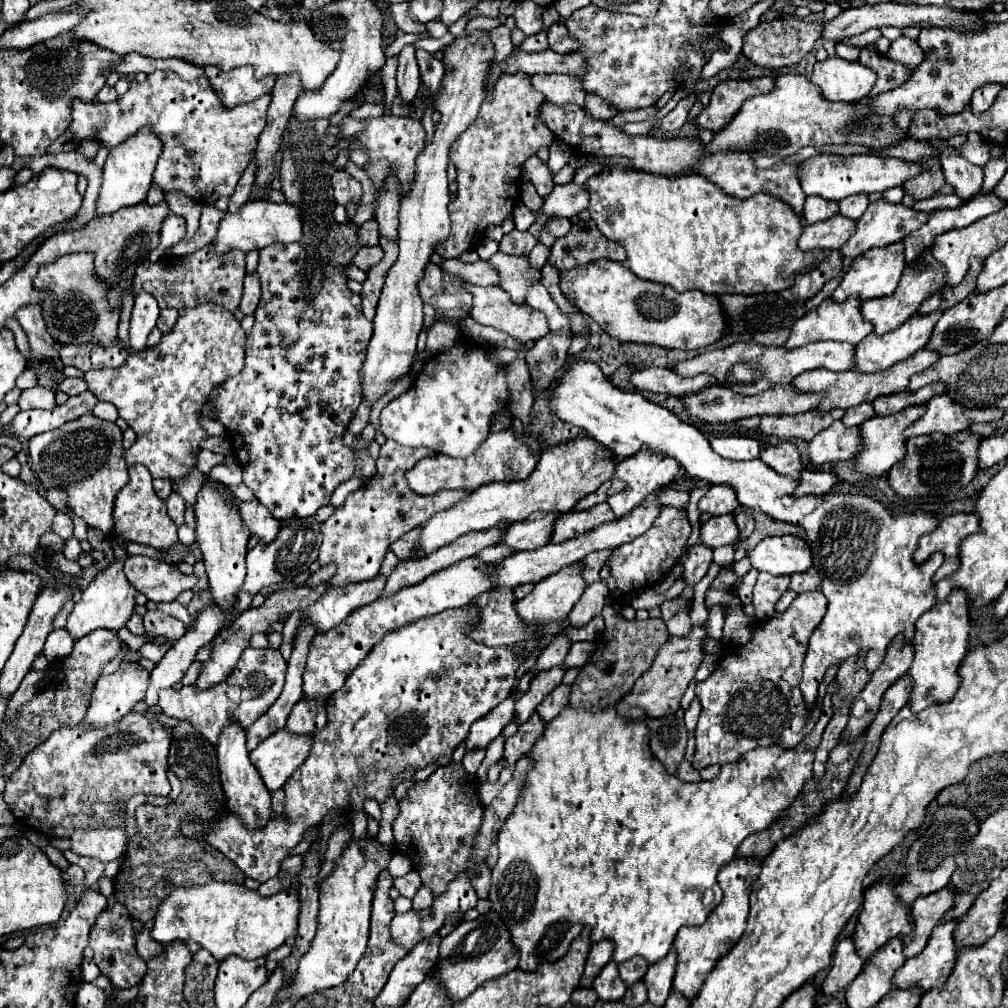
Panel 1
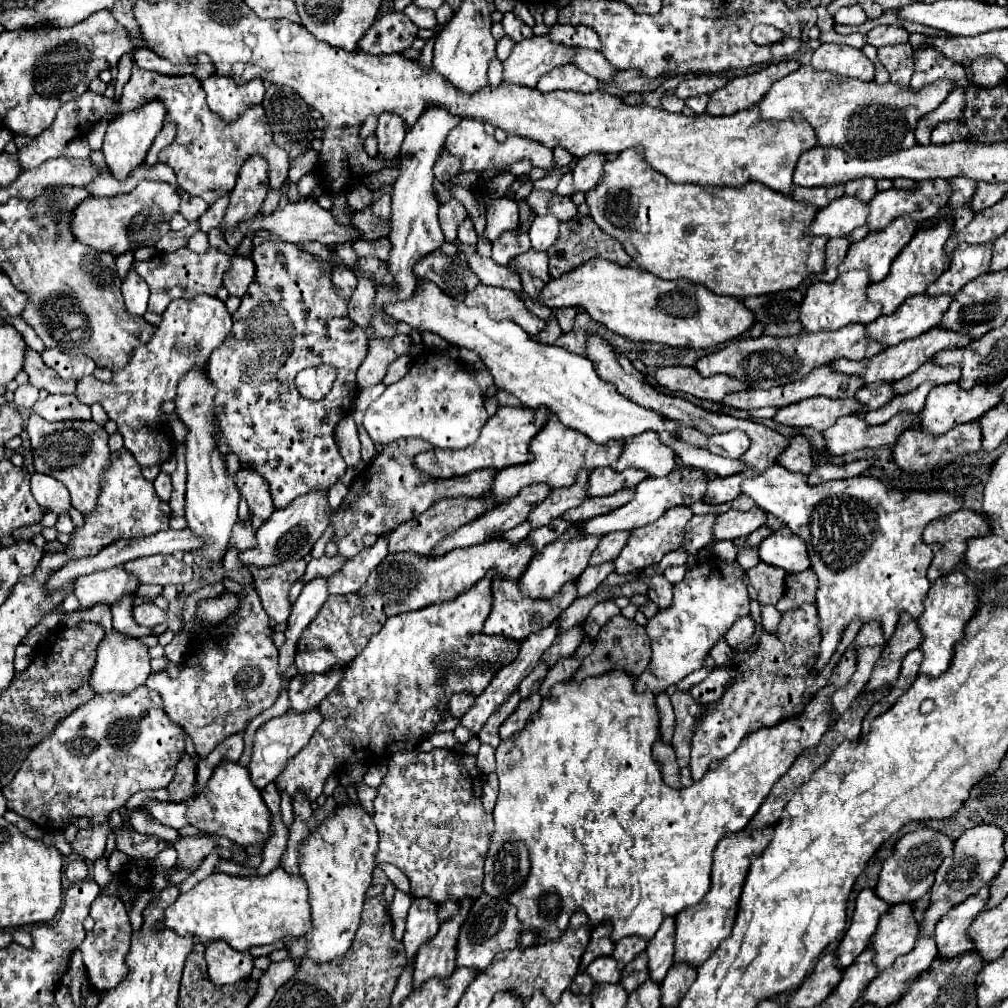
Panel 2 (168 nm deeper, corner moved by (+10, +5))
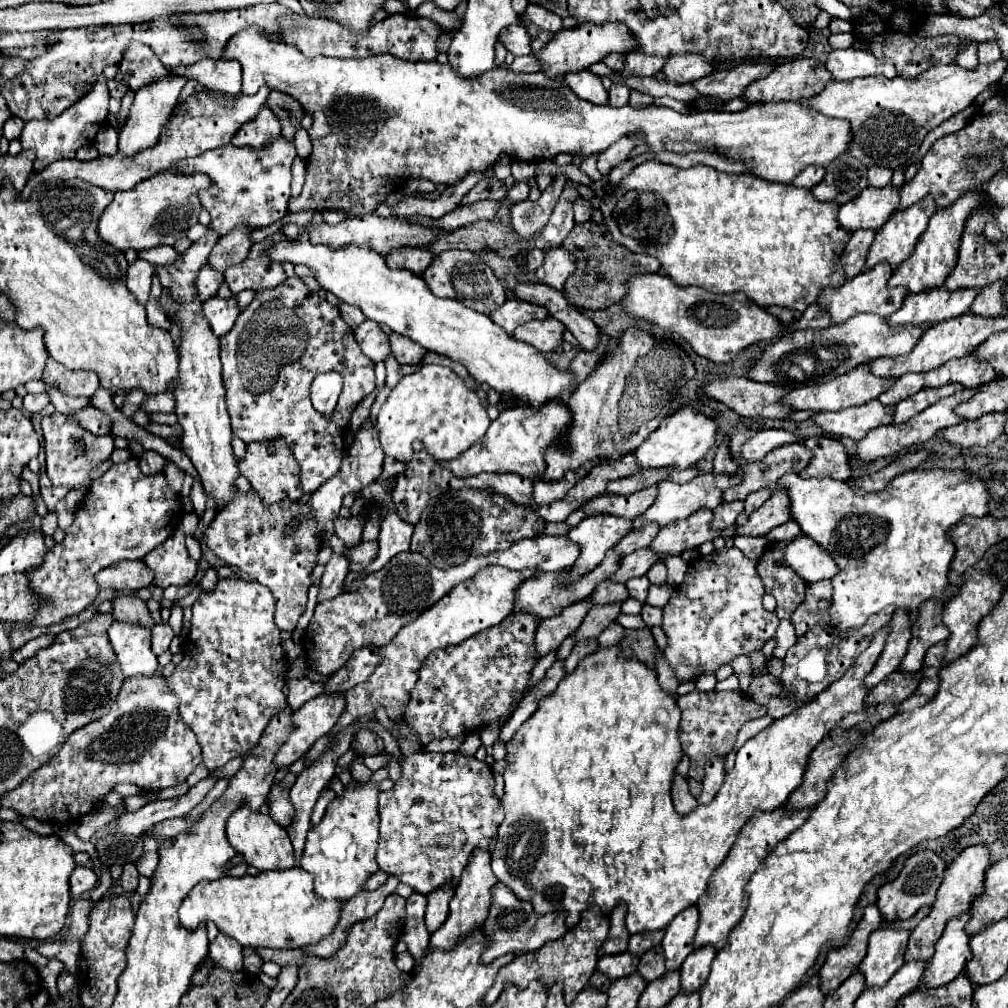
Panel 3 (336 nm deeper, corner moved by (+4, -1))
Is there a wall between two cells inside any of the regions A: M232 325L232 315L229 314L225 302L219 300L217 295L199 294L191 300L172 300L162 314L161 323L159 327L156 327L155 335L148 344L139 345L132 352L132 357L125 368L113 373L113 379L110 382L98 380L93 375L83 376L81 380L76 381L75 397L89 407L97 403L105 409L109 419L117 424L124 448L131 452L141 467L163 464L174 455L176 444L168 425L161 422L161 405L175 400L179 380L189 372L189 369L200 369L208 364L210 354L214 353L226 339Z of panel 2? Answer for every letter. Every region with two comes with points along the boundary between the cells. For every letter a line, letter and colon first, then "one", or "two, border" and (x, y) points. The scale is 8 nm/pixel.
A: one

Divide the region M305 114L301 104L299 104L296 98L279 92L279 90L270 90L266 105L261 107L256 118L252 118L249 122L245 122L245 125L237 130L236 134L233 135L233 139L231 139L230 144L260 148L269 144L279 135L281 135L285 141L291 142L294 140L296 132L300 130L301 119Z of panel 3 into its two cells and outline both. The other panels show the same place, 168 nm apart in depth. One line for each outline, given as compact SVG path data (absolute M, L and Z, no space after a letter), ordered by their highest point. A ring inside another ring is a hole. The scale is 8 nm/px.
M270 90L266 105L273 111L281 124L280 135L285 141L291 142L301 128L301 119L305 112L296 98L279 90Z
M264 105L258 111L256 118L252 118L233 135L230 144L235 146L264 147L280 135L281 124L273 111Z

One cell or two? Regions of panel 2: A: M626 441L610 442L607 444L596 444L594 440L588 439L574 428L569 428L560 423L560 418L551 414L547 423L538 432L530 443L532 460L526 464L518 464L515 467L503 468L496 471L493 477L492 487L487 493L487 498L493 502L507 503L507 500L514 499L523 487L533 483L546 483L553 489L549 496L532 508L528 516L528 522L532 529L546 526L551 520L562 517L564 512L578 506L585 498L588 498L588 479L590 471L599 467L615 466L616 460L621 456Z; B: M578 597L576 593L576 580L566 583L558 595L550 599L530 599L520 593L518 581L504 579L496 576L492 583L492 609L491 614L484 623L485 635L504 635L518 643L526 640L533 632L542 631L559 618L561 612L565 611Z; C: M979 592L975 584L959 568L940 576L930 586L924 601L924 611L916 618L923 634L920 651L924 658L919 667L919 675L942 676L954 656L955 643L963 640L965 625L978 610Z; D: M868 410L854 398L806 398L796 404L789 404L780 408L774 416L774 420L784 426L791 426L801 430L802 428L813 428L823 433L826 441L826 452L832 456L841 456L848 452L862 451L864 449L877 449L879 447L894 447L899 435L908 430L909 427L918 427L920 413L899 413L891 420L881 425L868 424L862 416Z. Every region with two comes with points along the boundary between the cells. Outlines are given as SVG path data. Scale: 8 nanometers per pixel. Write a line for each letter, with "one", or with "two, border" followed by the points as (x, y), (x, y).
A: two, border (589, 471), (581, 470), (570, 486), (558, 487), (553, 490)
B: one
C: one
D: two, border (861, 417), (857, 414), (841, 416), (821, 432)

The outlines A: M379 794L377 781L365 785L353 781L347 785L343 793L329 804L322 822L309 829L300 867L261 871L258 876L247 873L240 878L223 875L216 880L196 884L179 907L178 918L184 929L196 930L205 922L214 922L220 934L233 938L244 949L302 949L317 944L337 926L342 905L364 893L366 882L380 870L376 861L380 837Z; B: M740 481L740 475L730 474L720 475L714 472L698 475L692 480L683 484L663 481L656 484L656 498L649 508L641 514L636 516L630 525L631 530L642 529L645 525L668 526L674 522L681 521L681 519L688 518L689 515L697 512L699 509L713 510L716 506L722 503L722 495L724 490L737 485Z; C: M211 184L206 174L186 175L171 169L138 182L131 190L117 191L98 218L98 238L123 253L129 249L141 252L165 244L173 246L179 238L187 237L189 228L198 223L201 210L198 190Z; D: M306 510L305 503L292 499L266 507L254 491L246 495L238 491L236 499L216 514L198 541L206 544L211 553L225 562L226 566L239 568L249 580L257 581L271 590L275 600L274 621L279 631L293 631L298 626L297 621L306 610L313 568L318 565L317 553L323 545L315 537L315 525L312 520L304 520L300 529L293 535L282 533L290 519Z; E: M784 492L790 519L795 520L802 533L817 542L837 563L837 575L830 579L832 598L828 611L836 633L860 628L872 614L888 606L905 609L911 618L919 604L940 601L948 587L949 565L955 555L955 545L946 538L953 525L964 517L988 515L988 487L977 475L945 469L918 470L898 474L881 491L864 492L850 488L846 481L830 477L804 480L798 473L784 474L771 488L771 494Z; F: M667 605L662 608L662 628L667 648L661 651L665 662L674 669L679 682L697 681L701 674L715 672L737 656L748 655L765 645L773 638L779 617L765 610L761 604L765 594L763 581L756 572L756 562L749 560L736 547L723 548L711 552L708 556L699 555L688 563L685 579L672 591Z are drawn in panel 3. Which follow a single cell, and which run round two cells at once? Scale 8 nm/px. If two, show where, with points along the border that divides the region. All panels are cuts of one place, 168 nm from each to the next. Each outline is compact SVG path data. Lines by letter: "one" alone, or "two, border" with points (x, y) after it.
A: two, border (300, 867), (313, 877), (313, 890), (319, 897), (337, 900), (342, 904)
B: one
C: one
D: one
E: one
F: one

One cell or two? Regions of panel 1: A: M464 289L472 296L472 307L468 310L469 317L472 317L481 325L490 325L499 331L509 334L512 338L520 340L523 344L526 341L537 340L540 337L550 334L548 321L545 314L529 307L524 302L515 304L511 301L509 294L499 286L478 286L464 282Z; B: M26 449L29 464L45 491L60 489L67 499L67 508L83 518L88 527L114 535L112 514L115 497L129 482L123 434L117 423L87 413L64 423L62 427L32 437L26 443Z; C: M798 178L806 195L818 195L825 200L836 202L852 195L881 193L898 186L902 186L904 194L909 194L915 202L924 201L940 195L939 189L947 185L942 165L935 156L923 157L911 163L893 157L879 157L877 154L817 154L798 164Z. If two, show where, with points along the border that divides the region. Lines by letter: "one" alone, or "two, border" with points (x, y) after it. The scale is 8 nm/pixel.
A: one
B: one
C: two, border (913, 163), (919, 167), (919, 171), (902, 186)

